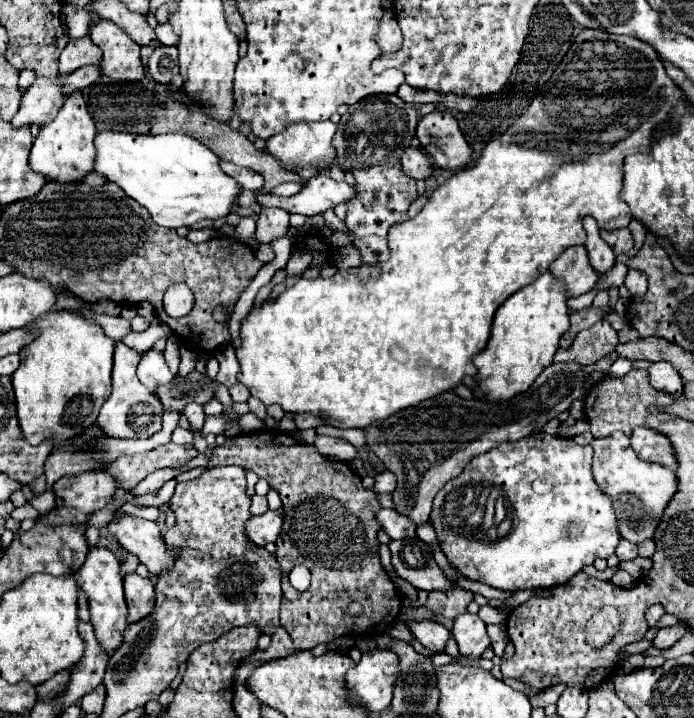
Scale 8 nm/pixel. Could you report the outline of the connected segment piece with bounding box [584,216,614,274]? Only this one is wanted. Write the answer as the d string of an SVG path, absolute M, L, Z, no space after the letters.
M590 216L590 218L584 218L584 230L588 234L586 238L586 250L588 250L588 258L594 266L596 272L608 272L612 266L614 266L614 252L612 248L602 240L600 236L600 228L596 224L596 220Z

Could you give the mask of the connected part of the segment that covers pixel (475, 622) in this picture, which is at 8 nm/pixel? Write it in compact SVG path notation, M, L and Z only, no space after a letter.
M466 612L456 616L452 624L452 636L462 656L480 656L490 646L486 626L476 614Z

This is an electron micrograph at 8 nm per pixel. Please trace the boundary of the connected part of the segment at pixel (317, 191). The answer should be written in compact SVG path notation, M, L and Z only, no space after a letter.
M326 172L308 180L308 184L290 198L280 198L274 194L260 194L258 202L262 206L278 206L288 212L298 212L304 216L322 214L328 208L336 208L342 202L352 200L358 194L356 184L348 184L346 180L332 180Z

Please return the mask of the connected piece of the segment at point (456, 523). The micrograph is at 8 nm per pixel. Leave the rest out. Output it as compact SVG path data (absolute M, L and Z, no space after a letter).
M546 432L531 434L528 438L522 438L518 442L514 442L514 444L498 444L498 448L492 448L492 452L484 452L480 456L474 456L474 460L470 460L470 464L466 464L466 468L462 470L462 474L456 476L454 480L448 480L448 484L444 484L444 488L436 494L434 506L432 506L430 524L436 530L436 536L440 540L442 552L446 554L446 558L450 560L450 564L460 574L464 574L470 580L478 580L478 582L484 582L484 584L494 586L498 590L504 590L504 592L532 590L532 588L540 588L540 586L566 584L584 566L594 564L596 558L608 558L608 556L612 556L614 550L616 550L616 546L618 546L618 542L622 540L622 536L618 532L616 512L612 508L612 498L606 496L598 488L598 484L596 484L596 480L592 476L592 448L590 446L578 446L572 438L550 436Z

